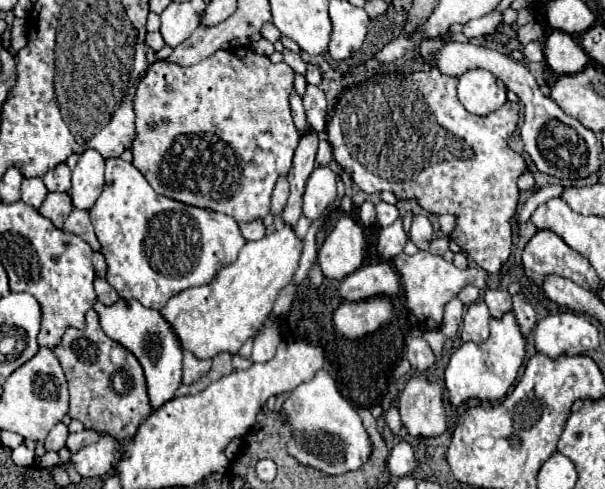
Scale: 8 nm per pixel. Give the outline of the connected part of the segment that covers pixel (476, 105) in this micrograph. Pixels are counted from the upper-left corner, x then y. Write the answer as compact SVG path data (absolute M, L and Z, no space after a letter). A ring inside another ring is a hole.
M466 71L458 81L458 101L472 115L490 115L492 111L500 109L502 103L506 103L506 91L498 87L498 81L494 79L494 75L488 75L488 71Z

